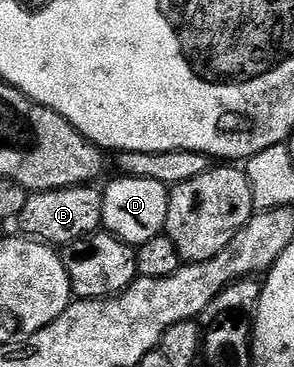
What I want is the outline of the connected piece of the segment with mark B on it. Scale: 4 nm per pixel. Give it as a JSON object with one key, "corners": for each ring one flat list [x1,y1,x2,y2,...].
{"corners":[[92,185,62,188,57,191,30,193,17,217,20,233,52,246,66,246,79,237,98,231,103,223,102,191]]}

